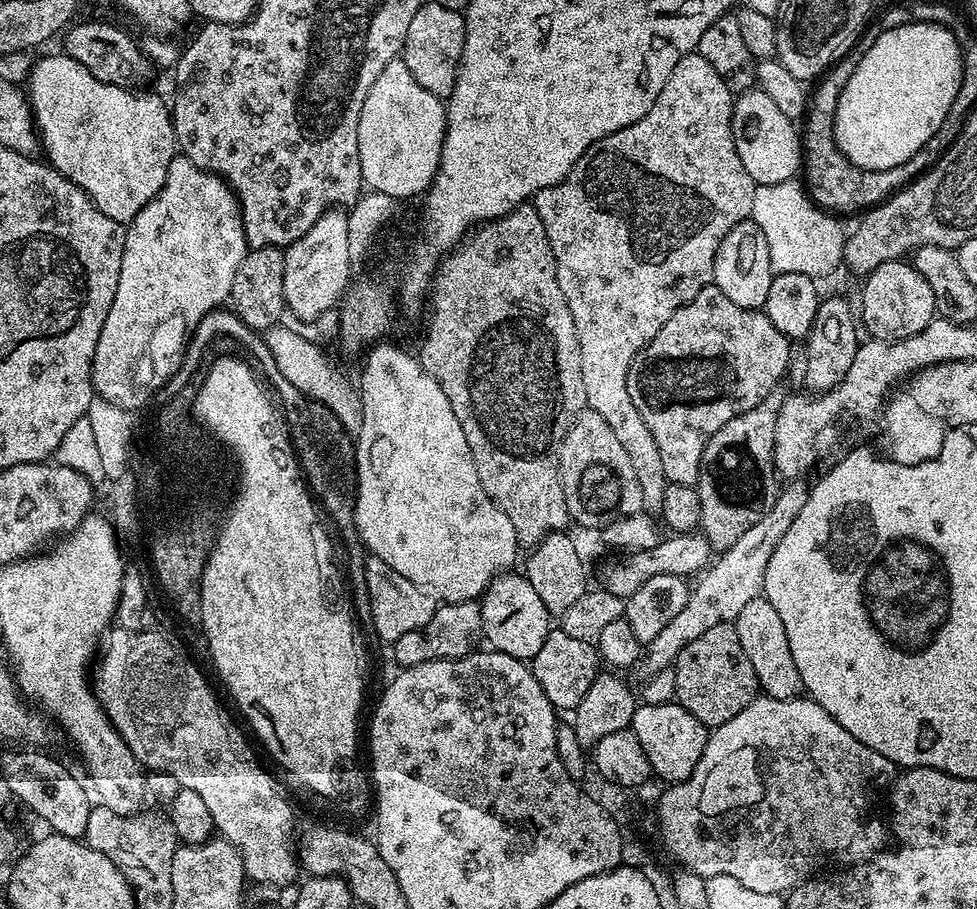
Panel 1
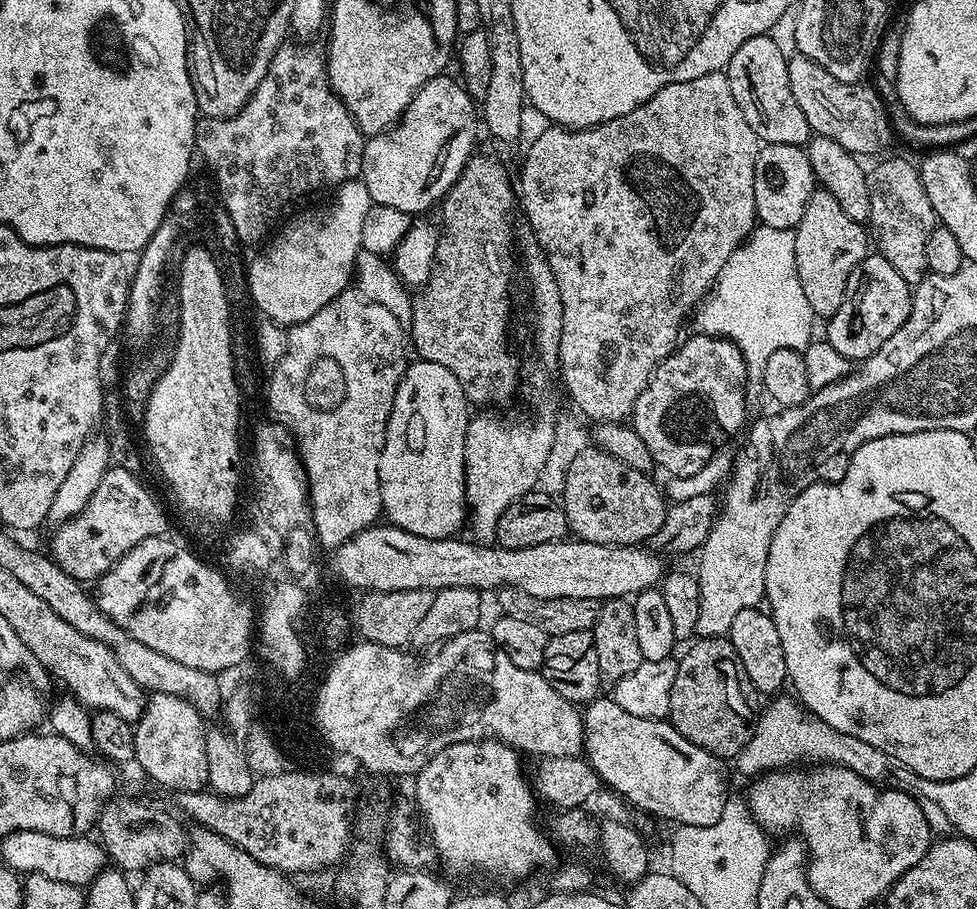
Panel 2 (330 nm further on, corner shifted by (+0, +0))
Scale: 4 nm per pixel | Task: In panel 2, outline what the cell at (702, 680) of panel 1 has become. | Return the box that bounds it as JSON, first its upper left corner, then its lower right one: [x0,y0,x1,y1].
[667,636,758,758]

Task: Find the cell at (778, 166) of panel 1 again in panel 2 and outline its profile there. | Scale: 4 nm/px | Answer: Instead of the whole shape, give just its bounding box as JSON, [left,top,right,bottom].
[754,144,817,229]

